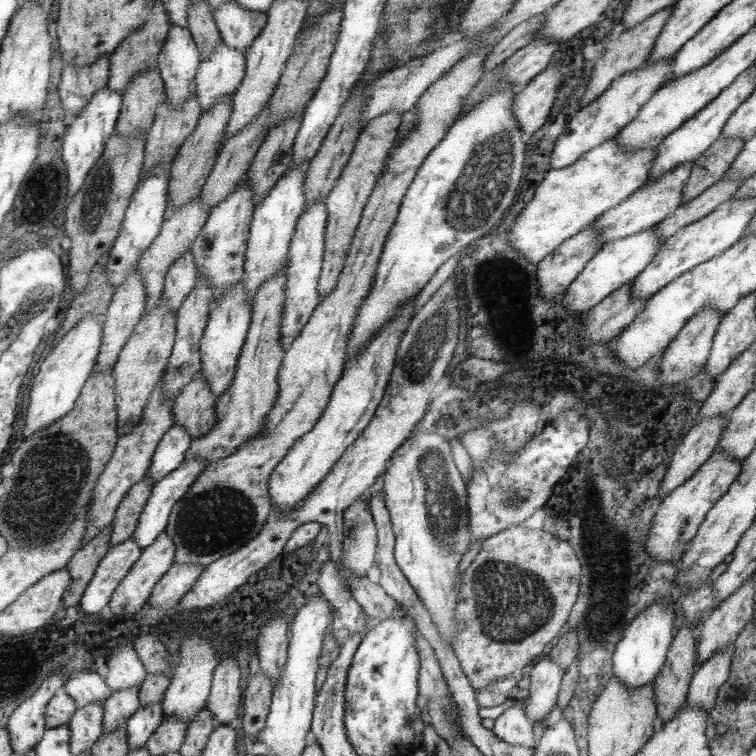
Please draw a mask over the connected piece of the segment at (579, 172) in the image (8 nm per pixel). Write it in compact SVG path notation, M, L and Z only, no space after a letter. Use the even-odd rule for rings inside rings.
M620 133L566 168L550 169L542 184L538 185L537 195L509 228L509 240L526 260L532 264L540 263L546 256L552 255L565 240L584 231L600 215L617 207L647 182L653 160L658 155L658 147L626 151L621 146L619 137Z

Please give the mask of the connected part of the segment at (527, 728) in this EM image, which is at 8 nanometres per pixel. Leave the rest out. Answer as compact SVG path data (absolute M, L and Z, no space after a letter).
M517 699L514 701L516 701L517 704L504 710L504 712L495 720L492 730L500 740L507 742L508 744L513 744L514 746L534 747L534 735L532 734L532 726L534 726L534 723L526 716L523 700Z

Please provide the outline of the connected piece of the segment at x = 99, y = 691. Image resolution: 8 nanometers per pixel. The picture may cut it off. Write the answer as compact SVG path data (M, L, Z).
M83 670L74 674L72 678L66 678L64 691L73 697L78 707L106 701L113 693L104 678L94 670Z

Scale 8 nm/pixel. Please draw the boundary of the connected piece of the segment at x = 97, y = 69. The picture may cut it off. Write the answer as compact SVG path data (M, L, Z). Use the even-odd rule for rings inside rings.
M110 54L102 56L97 62L84 67L63 65L59 97L65 114L74 117L94 98L101 88L109 85L111 72Z

